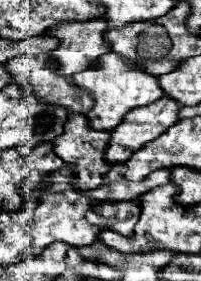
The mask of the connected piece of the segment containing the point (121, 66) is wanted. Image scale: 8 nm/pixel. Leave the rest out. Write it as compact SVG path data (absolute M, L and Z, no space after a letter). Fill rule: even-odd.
M105 53L105 57L101 55L93 67L81 73L75 73L71 77L71 83L93 97L95 105L85 117L89 121L89 127L97 131L115 129L123 121L127 111L141 105L149 105L163 97L161 87L157 85L157 77L149 77L147 73L141 73L139 69L131 69L129 65L125 65L125 61L121 61L121 57L113 57L113 53Z

